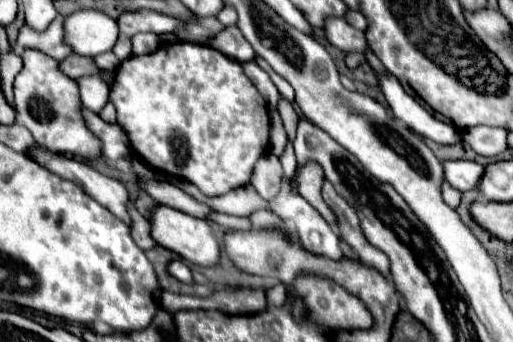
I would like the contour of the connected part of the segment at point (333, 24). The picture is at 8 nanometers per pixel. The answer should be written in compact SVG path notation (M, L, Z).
M337 17L327 19L325 21L325 33L327 33L329 43L339 47L341 51L367 55L369 43L365 39L365 33L357 31L355 27L351 27L345 19L337 19Z

